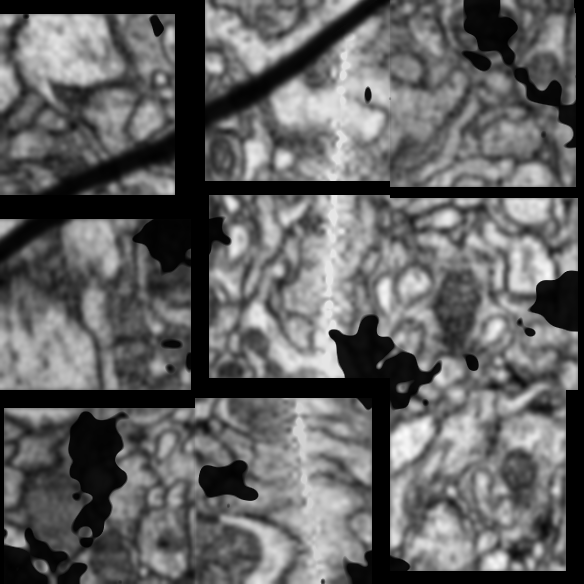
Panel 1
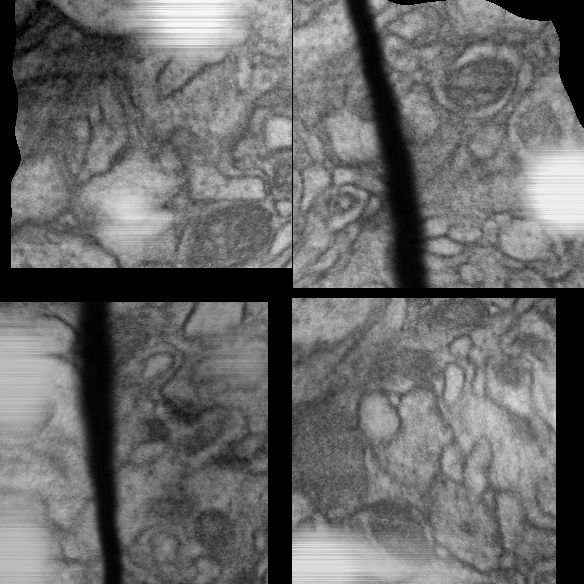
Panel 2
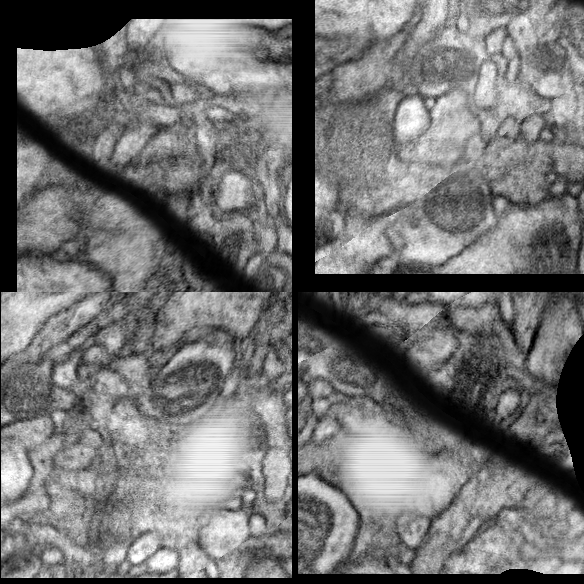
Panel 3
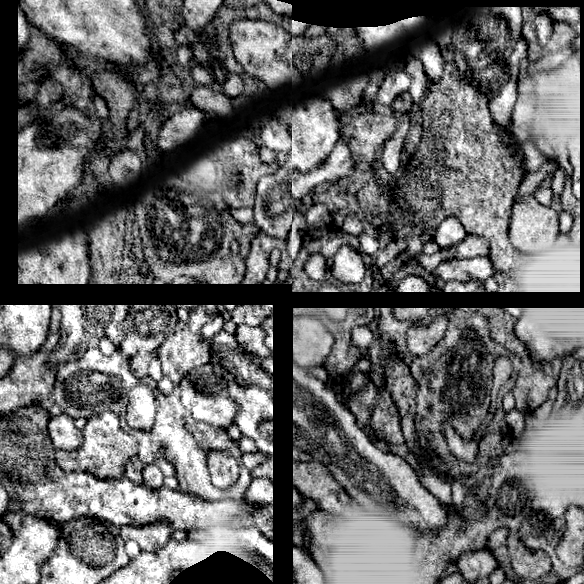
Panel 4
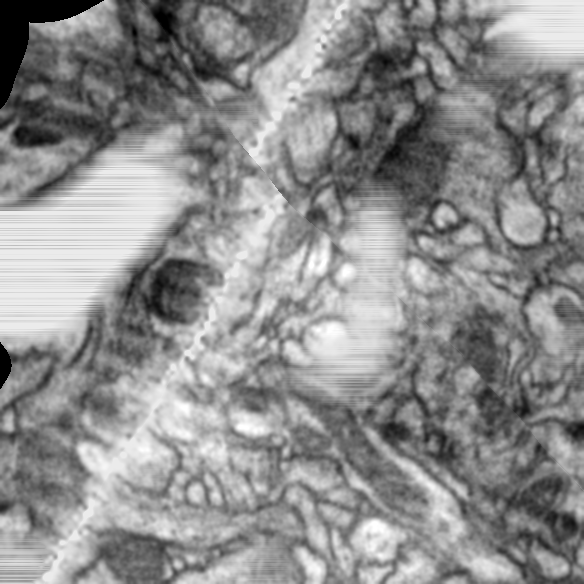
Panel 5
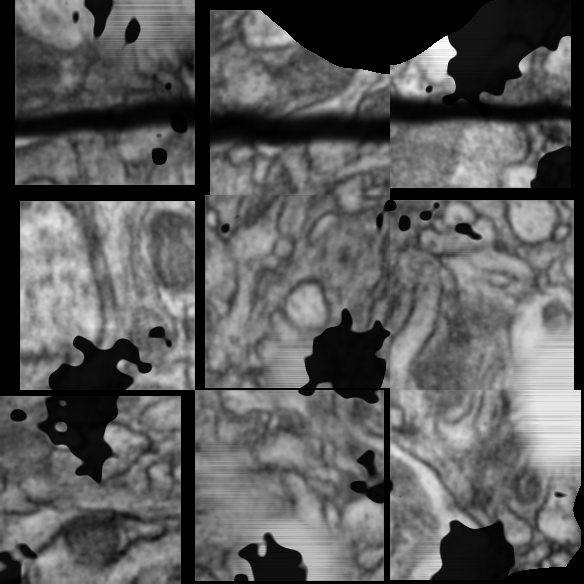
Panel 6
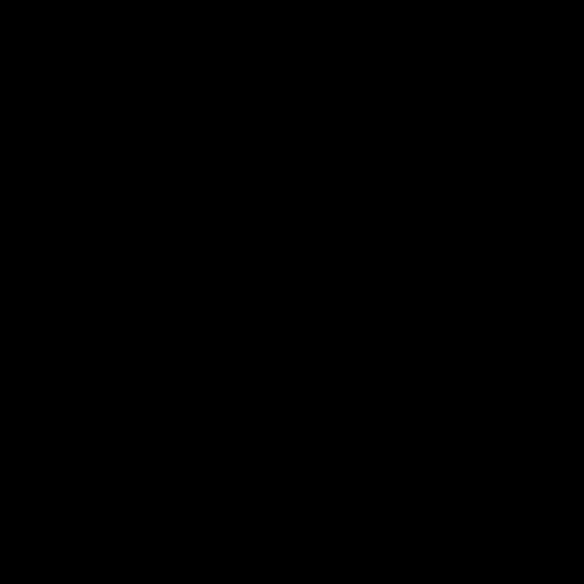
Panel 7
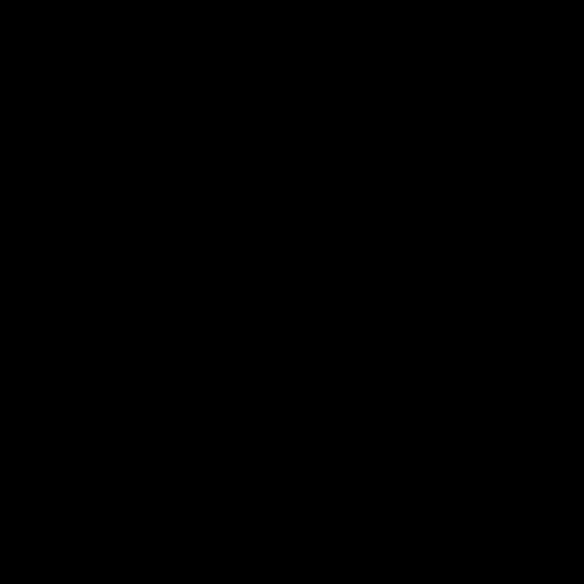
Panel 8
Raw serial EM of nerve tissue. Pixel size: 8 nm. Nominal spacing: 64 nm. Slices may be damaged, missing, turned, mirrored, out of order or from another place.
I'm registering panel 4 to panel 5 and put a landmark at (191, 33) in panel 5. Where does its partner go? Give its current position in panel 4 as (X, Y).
(238, 56)

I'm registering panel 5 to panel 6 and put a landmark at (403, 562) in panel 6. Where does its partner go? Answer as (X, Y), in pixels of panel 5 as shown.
(406, 582)

